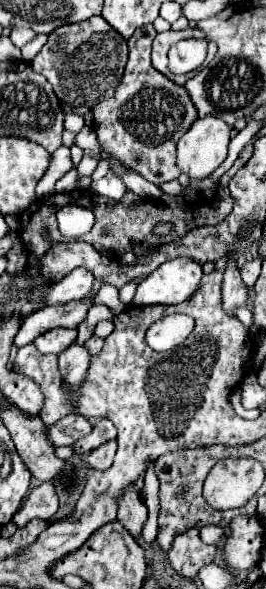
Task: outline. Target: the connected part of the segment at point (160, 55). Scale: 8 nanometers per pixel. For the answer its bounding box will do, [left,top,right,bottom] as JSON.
[153,28,207,86]

